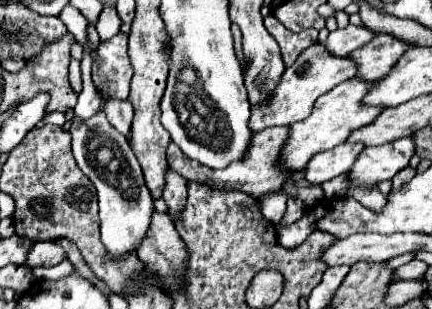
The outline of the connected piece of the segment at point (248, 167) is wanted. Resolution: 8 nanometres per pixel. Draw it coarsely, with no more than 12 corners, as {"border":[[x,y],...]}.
{"border":[[289,126],[255,132],[245,158],[211,170],[173,142],[169,168],[189,182],[257,198],[293,176],[281,166]]}

